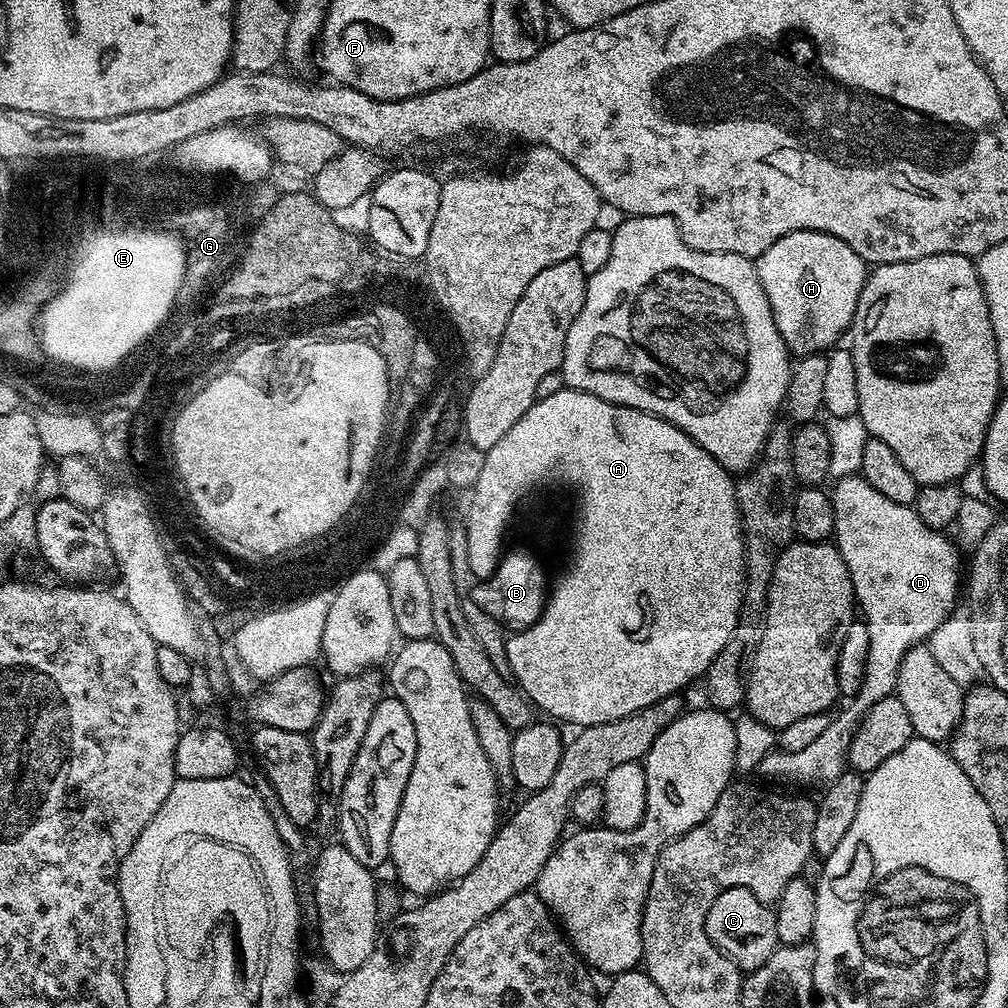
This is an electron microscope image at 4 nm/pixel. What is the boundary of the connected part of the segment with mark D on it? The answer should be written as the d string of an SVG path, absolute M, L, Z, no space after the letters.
M841 476L835 481L836 489L831 489L832 505L834 506L834 543L842 554L846 566L850 570L850 578L854 586L856 604L864 611L862 623L870 630L870 650L866 662L866 674L862 678L862 686L857 698L862 702L873 700L875 704L882 698L893 695L898 682L898 670L902 666L902 658L915 644L923 644L940 632L940 623L957 607L956 595L961 595L962 572L956 569L953 559L957 547L953 541L944 537L943 531L928 528L918 518L915 507L890 502L870 482L856 476Z

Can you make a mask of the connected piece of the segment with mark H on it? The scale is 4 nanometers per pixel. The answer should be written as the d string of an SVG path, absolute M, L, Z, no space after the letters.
M791 232L786 238L778 238L770 250L755 257L756 273L762 282L762 290L770 302L778 334L786 342L789 353L797 357L827 353L837 343L840 335L852 327L852 319L862 294L862 286L868 281L869 265L842 238L834 238L825 232Z

